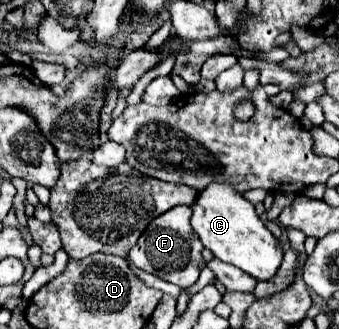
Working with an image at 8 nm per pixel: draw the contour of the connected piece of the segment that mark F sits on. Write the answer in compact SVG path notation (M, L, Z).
M175 206L171 210L167 210L165 214L157 216L147 230L141 234L141 238L137 240L137 244L129 250L127 260L133 262L137 268L151 272L171 284L177 284L179 288L189 288L197 282L201 268L205 266L203 260L203 244L199 242L199 238L195 236L191 224L191 208L189 206Z

